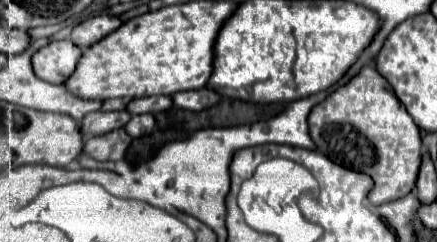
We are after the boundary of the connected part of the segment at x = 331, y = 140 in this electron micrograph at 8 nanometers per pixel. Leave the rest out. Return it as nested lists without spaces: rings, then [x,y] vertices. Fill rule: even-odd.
[[[363,66],[345,86],[317,104],[307,122],[317,152],[373,178],[375,184],[367,196],[371,204],[379,206],[381,202],[403,198],[413,190],[421,162],[419,128],[391,92],[389,82],[373,66]]]

